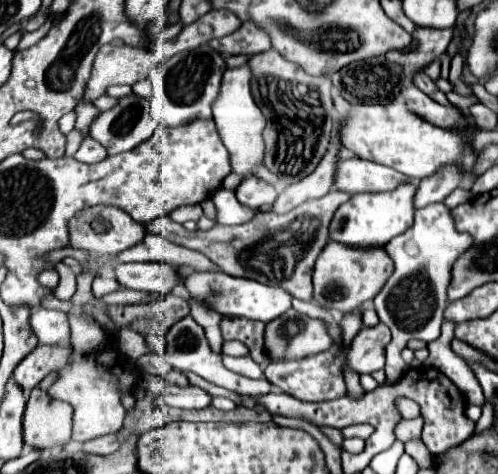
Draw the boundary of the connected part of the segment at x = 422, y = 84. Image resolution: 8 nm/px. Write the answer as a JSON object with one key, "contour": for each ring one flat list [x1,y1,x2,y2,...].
{"contour":[[419,71,419,73,415,73,415,77,413,77,413,83,415,83,415,87,419,87,423,93,427,93,427,95,431,95,431,99,435,99,437,103,443,103,443,105,449,105,449,101,445,99,445,93,441,93,437,87,435,87,435,83,423,73,423,71]]}

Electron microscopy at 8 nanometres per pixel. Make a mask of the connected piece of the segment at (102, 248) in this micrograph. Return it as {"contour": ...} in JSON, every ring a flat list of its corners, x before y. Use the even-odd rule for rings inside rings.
{"contour":[[89,207,71,219,71,247,81,247,97,255,119,255,121,251,139,245,145,239,147,231,143,223,137,223,123,209,117,207]]}

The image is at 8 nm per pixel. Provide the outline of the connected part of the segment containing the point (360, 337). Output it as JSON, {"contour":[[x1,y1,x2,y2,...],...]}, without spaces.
{"contour":[[379,323,375,327,363,327,351,341,347,363,361,373,373,373,385,367,385,347,391,341,389,327]]}

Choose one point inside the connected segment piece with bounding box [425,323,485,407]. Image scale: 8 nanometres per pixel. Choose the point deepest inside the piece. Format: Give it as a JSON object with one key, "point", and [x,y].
{"point":[441,355]}

